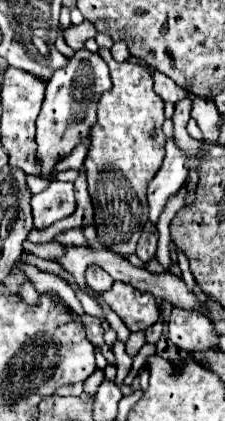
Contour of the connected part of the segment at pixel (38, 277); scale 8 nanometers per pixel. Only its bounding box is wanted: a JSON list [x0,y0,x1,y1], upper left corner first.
[17,262,83,314]

